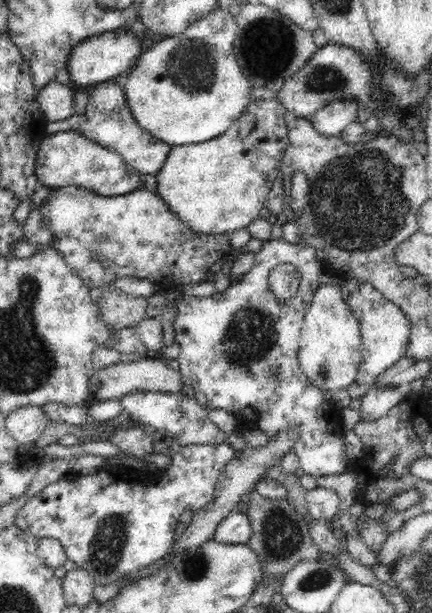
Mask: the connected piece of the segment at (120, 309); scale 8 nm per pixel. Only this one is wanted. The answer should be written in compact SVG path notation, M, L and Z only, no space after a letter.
M112 288L106 290L97 303L104 323L115 331L135 327L141 319L147 317L146 298L129 296Z

